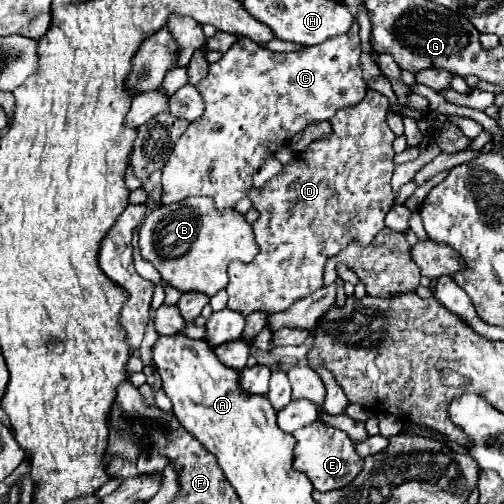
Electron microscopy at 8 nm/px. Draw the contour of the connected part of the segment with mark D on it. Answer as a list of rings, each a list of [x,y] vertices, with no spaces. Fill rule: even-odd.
[[[368,90],[364,100],[352,108],[338,110],[332,118],[332,134],[328,138],[314,140],[304,152],[292,158],[284,170],[270,178],[262,188],[250,188],[248,198],[252,208],[258,210],[258,220],[252,224],[256,244],[260,252],[248,264],[234,262],[228,266],[230,282],[226,292],[230,296],[228,308],[248,316],[252,312],[276,314],[284,312],[302,296],[316,292],[324,286],[324,266],[326,260],[342,252],[350,242],[358,246],[368,246],[374,236],[384,228],[384,216],[394,204],[394,194],[390,188],[390,178],[394,172],[394,132],[386,124],[390,112],[390,102],[384,94]]]

